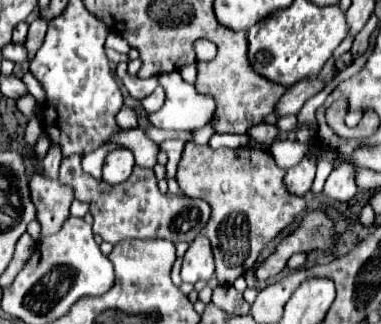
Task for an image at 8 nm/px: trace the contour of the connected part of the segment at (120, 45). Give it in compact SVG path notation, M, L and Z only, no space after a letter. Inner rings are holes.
M110 32L110 34L108 34L108 38L106 38L106 48L112 48L112 50L124 52L124 54L128 54L128 50L130 50L128 42L126 42L120 34L116 34L116 32Z

